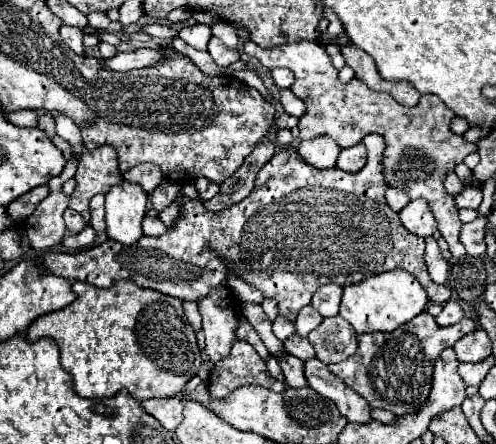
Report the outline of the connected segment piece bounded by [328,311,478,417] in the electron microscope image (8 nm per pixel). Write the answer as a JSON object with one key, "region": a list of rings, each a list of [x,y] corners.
{"region":[[[422,311],[412,321],[400,325],[390,333],[358,335],[358,351],[340,363],[330,363],[332,375],[340,377],[348,387],[360,393],[372,409],[388,409],[394,415],[408,415],[420,411],[428,403],[428,389],[432,389],[432,363],[446,347],[454,347],[462,335],[478,329],[476,317],[464,317],[460,323],[442,327],[428,311]]]}

